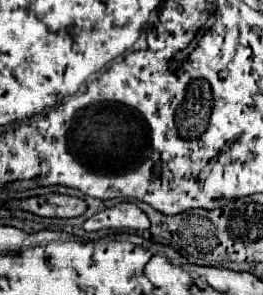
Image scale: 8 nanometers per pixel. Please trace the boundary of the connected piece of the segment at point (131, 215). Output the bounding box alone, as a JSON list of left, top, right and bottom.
[84,202,150,230]

